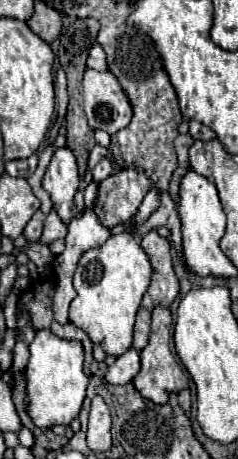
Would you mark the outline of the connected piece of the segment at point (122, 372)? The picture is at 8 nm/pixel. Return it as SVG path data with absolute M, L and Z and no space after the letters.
M131 347L127 353L115 359L115 363L105 373L105 379L111 385L127 385L133 381L137 373L139 373L139 351Z

